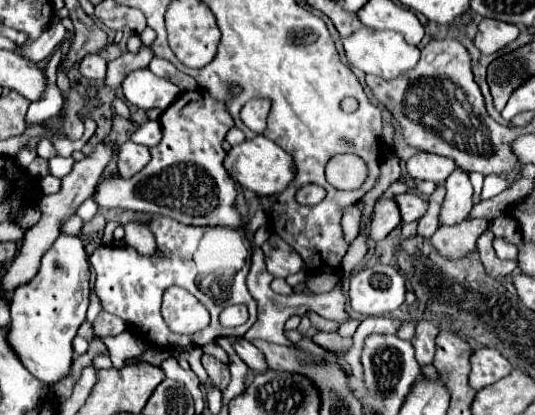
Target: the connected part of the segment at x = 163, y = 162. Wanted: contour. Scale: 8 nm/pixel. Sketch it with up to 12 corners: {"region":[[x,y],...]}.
{"region":[[202,88],[162,112],[162,140],[96,204],[240,226],[222,166],[234,120]]}

